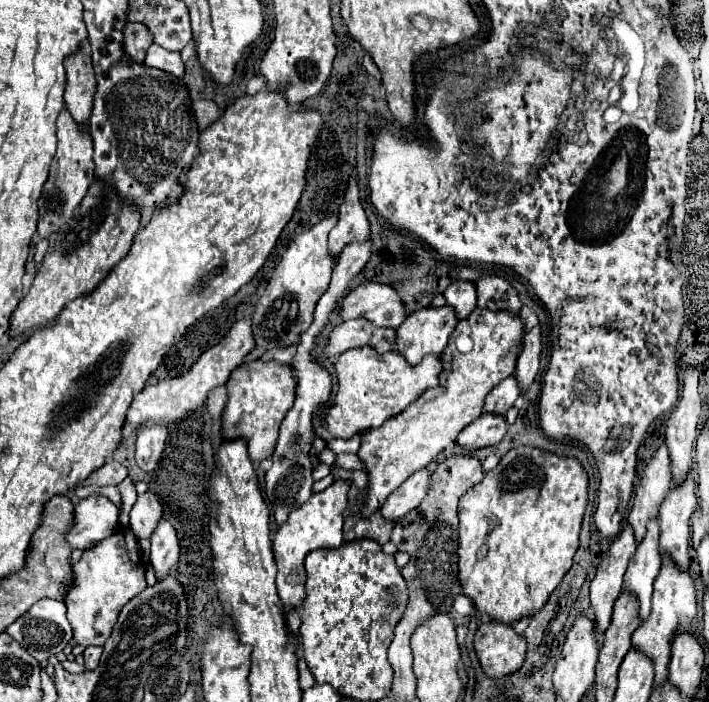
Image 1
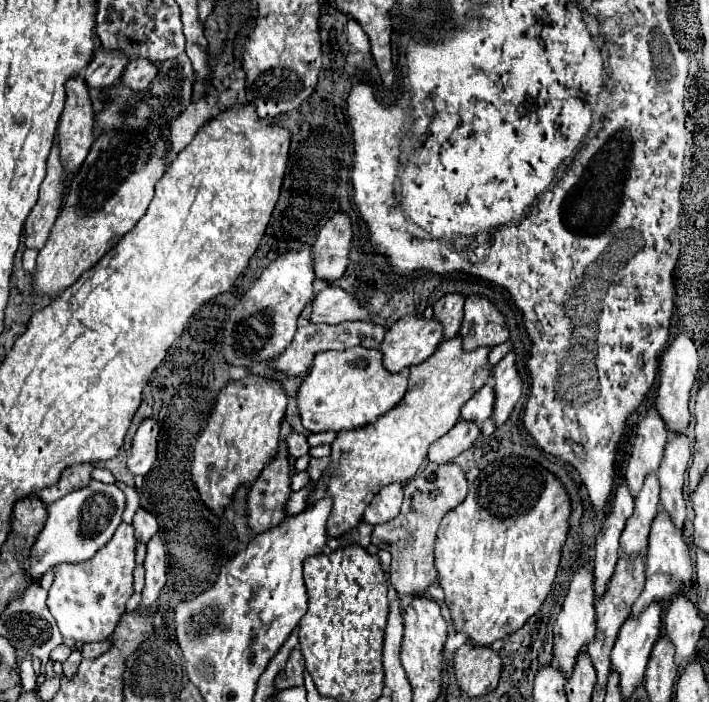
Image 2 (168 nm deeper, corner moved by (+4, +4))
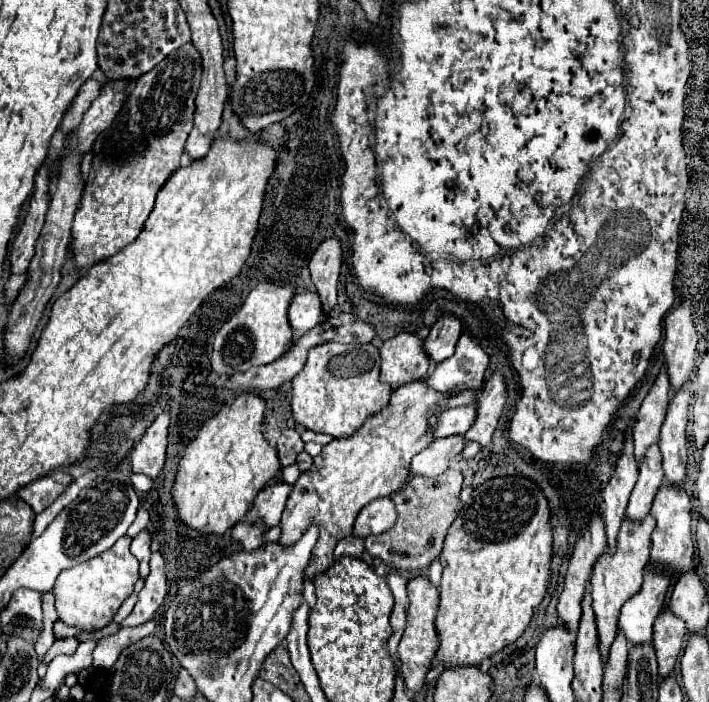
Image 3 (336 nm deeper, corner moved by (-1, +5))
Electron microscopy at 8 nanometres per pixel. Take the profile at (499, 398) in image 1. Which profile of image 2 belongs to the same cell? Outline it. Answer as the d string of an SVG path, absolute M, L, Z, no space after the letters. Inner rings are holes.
M489 385L481 387L461 409L461 421L475 421L477 425L491 417L491 405L495 401L495 395Z

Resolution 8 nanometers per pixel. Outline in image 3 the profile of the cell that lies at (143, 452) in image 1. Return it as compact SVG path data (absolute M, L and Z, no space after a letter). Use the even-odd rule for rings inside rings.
M158 414L154 422L146 428L144 436L136 442L130 458L132 458L132 472L146 474L156 478L164 466L166 458L166 444L168 444L168 414Z

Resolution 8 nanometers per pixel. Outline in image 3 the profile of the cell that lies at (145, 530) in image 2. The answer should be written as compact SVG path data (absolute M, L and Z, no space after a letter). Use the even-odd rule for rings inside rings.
M142 530L138 536L132 538L132 554L140 560L140 578L148 576L148 562L150 562L150 542L152 542L152 534L146 530Z

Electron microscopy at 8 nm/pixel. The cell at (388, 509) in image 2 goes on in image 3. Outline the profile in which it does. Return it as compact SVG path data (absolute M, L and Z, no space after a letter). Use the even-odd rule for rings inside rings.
M384 496L380 500L372 500L368 506L362 508L354 522L354 534L356 536L370 536L370 534L382 534L384 530L390 530L390 526L396 524L396 504L390 496Z

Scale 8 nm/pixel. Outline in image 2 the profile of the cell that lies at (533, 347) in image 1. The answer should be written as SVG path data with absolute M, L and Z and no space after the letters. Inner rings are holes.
M507 353L493 369L493 391L495 391L495 403L493 403L493 423L495 427L501 427L507 417L511 415L517 399L521 397L523 385L519 371L515 367L515 353Z

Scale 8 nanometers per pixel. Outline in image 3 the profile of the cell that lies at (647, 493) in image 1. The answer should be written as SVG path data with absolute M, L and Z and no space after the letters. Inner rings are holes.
M662 368L652 390L648 392L648 396L644 398L644 402L640 406L638 422L632 430L632 434L634 434L634 456L636 456L638 464L644 460L646 448L658 442L660 426L664 424L664 410L668 408L668 402L670 402L668 394L670 394L670 384L668 384L666 370Z

